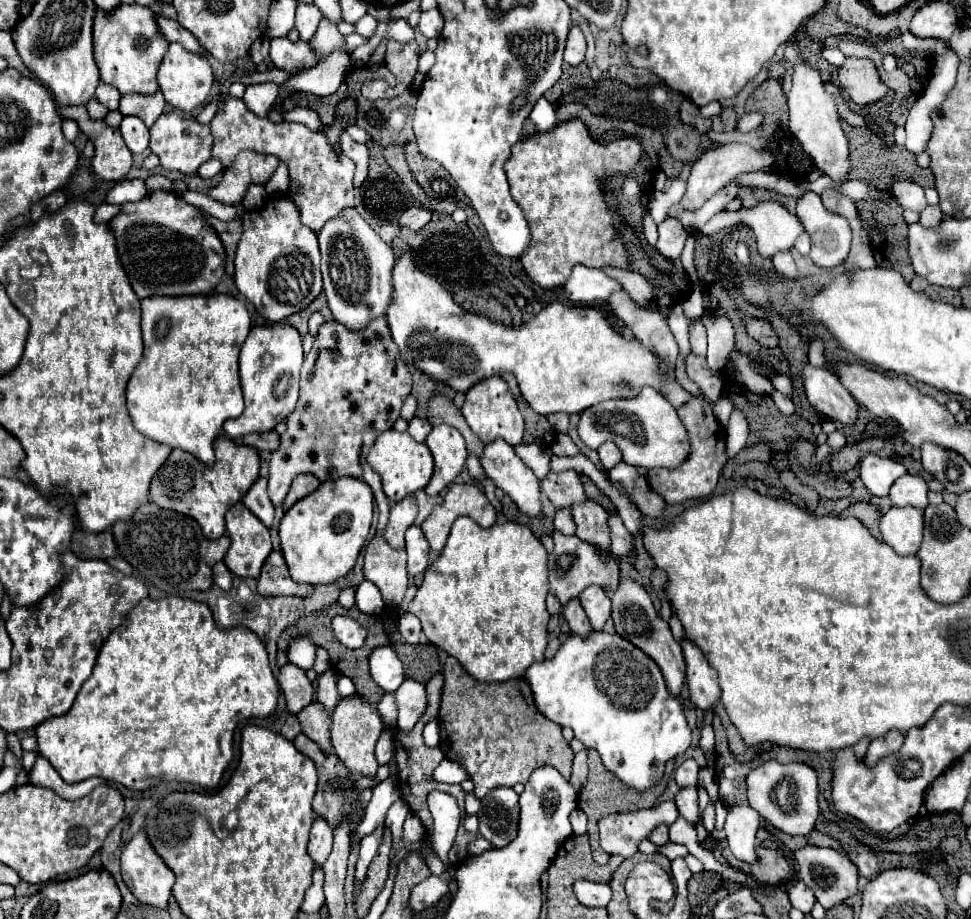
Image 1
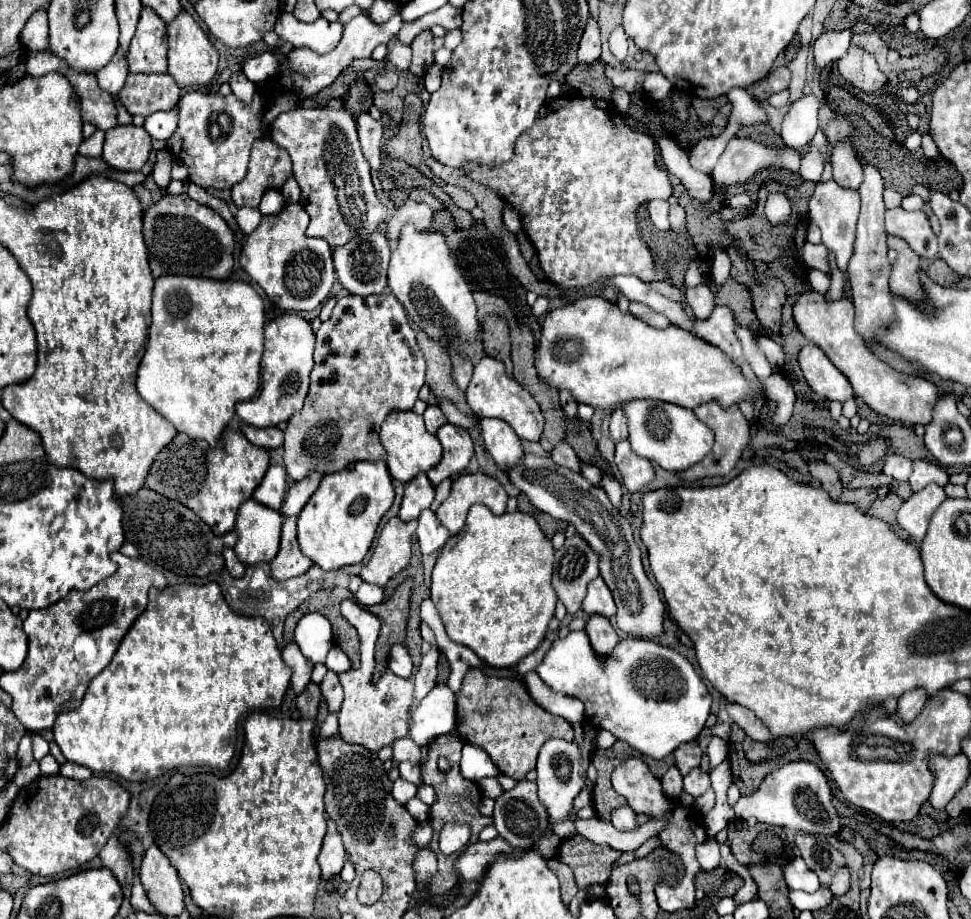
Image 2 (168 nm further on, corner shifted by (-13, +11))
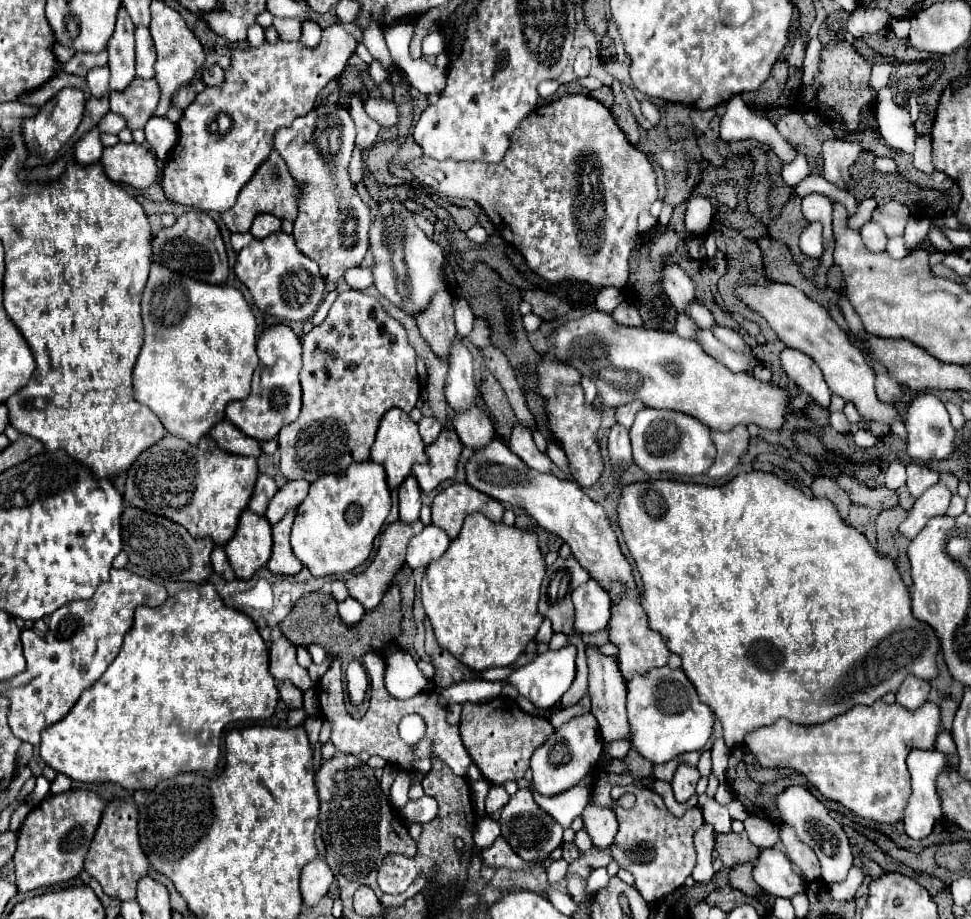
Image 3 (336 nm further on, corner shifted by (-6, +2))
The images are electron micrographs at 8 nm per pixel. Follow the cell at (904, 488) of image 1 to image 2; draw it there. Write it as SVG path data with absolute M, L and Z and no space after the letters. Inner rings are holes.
M913 460L913 474L909 476L909 482L913 492L919 492L931 482L945 486L949 482L949 472L929 460Z

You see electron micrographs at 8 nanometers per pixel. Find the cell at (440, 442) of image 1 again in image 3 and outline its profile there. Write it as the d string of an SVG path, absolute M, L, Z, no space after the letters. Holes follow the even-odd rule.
M444 429L438 439L426 447L428 463L414 465L412 475L418 479L424 493L432 493L442 481L456 477L458 459L462 455L462 443L454 429Z

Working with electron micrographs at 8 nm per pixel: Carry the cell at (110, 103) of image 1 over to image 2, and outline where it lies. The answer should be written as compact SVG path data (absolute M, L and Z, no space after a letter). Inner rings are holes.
M117 52L111 58L111 62L97 72L97 80L99 80L101 90L105 90L105 92L109 92L109 94L115 96L121 90L121 86L125 84L127 74L129 74L127 60L125 60L125 56L121 52Z

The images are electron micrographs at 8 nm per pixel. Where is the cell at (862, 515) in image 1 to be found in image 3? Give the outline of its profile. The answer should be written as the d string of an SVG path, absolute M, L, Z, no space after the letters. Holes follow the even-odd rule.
M892 507L878 515L878 519L876 519L876 535L878 535L876 547L882 555L888 555L890 559L894 559L904 583L908 587L912 587L910 563L908 563L908 555L906 555L906 547L910 541L898 533L898 525L904 517L906 517L906 511L902 507Z

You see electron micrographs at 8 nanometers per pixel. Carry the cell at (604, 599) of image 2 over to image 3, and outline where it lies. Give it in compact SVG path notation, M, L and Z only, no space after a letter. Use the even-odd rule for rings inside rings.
M590 579L586 585L578 587L572 593L572 601L576 607L574 627L580 633L594 633L594 631L608 627L610 597L594 579Z

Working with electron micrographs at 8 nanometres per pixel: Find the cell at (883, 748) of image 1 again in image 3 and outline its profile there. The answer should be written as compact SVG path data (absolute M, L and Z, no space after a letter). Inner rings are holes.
M908 675L902 687L896 691L896 703L910 711L916 711L928 701L928 695L930 695L930 683L914 675Z

